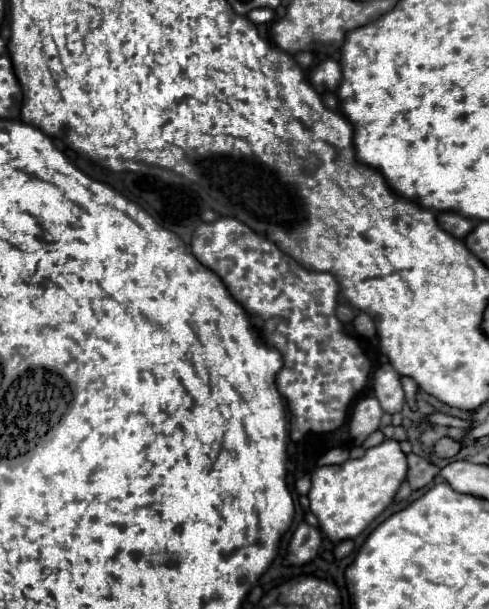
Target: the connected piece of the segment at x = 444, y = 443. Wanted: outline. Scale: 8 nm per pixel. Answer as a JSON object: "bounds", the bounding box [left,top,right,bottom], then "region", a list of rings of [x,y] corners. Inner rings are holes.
{"bounds":[435,437,461,457],"region":[[[445,437],[445,439],[441,439],[441,441],[435,445],[435,453],[437,453],[437,457],[453,457],[453,455],[459,451],[459,447],[461,447],[461,445],[459,445],[457,441]]]}

